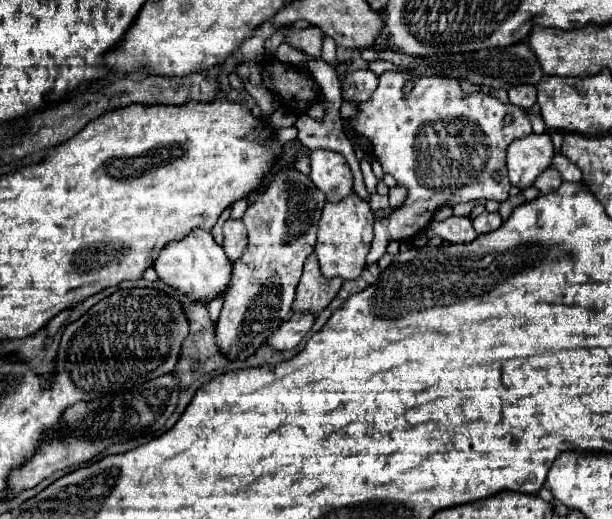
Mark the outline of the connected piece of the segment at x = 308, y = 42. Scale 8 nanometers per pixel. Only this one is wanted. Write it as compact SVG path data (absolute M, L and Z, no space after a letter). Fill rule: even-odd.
M307 27L301 31L295 31L287 37L287 41L293 47L299 47L301 51L305 51L311 57L321 57L321 45L323 45L323 33L319 27Z

